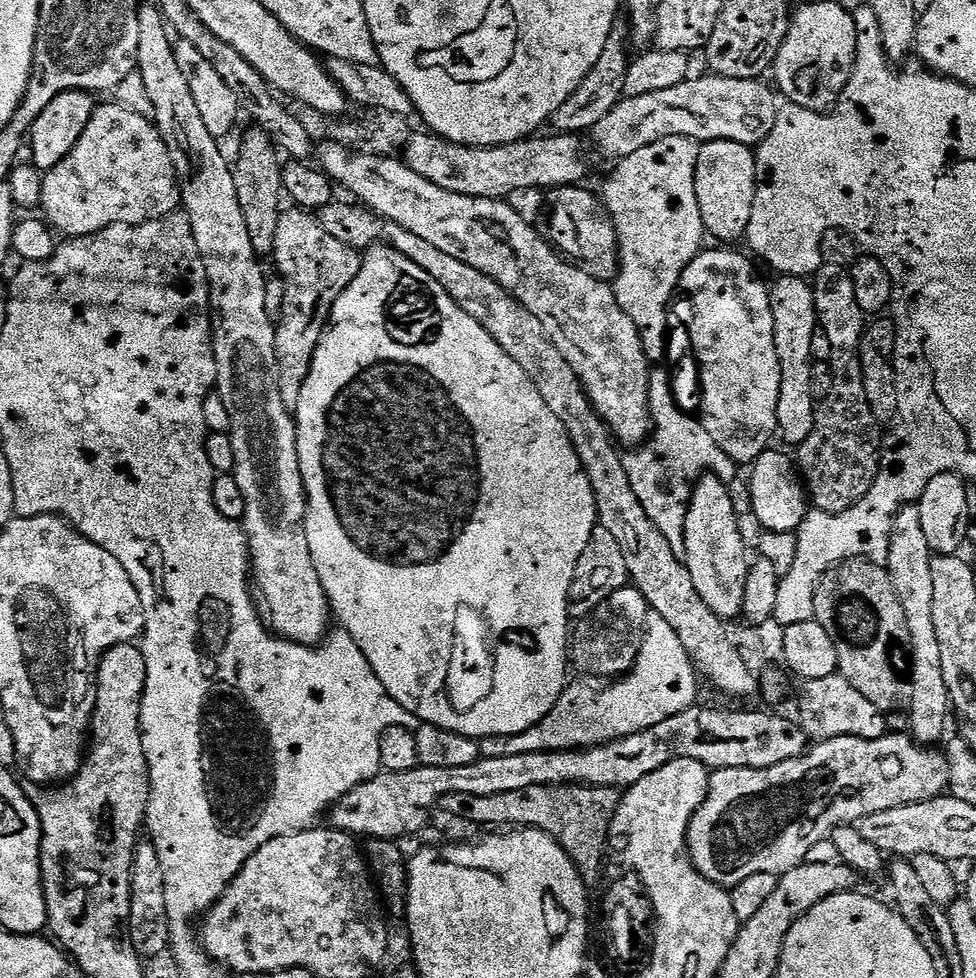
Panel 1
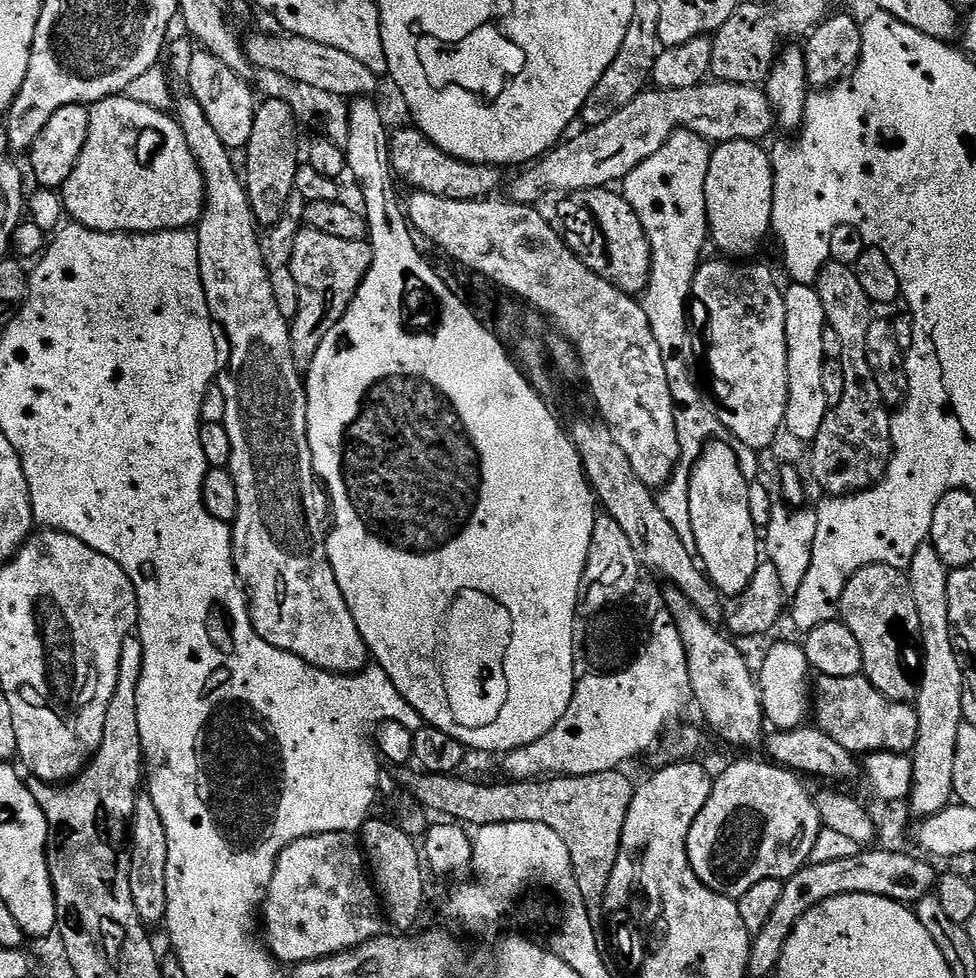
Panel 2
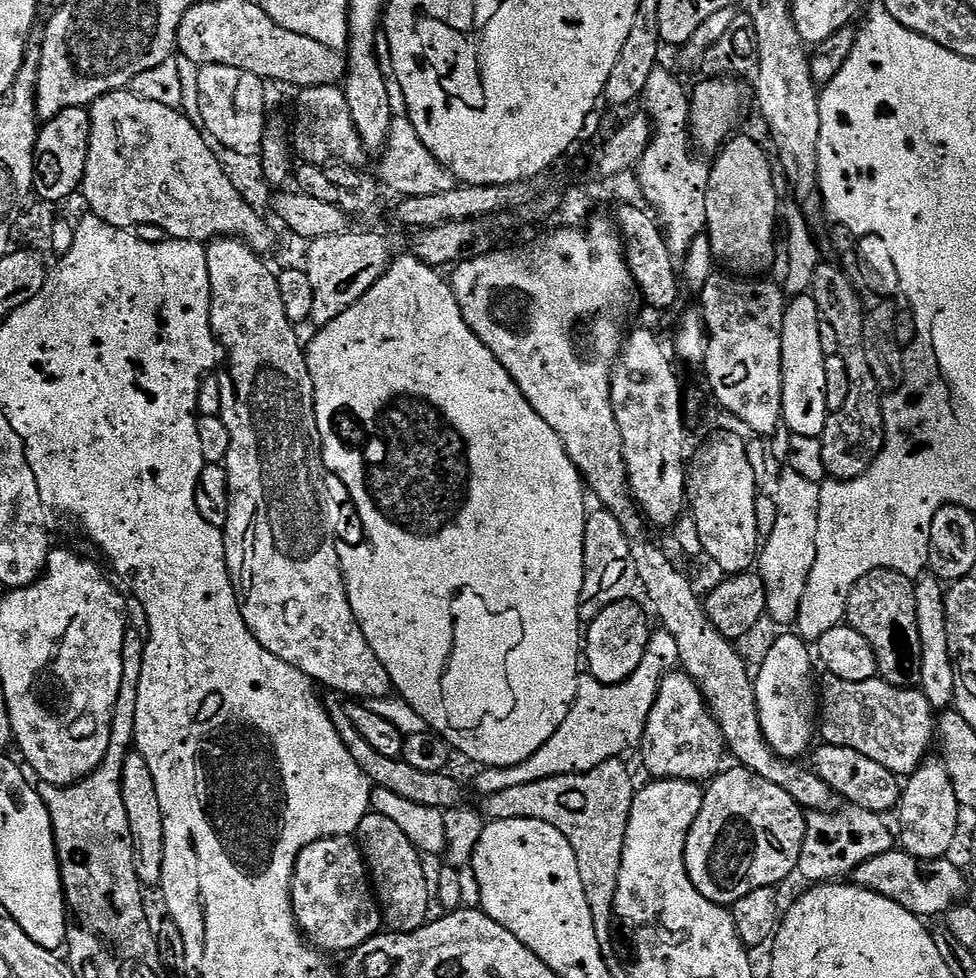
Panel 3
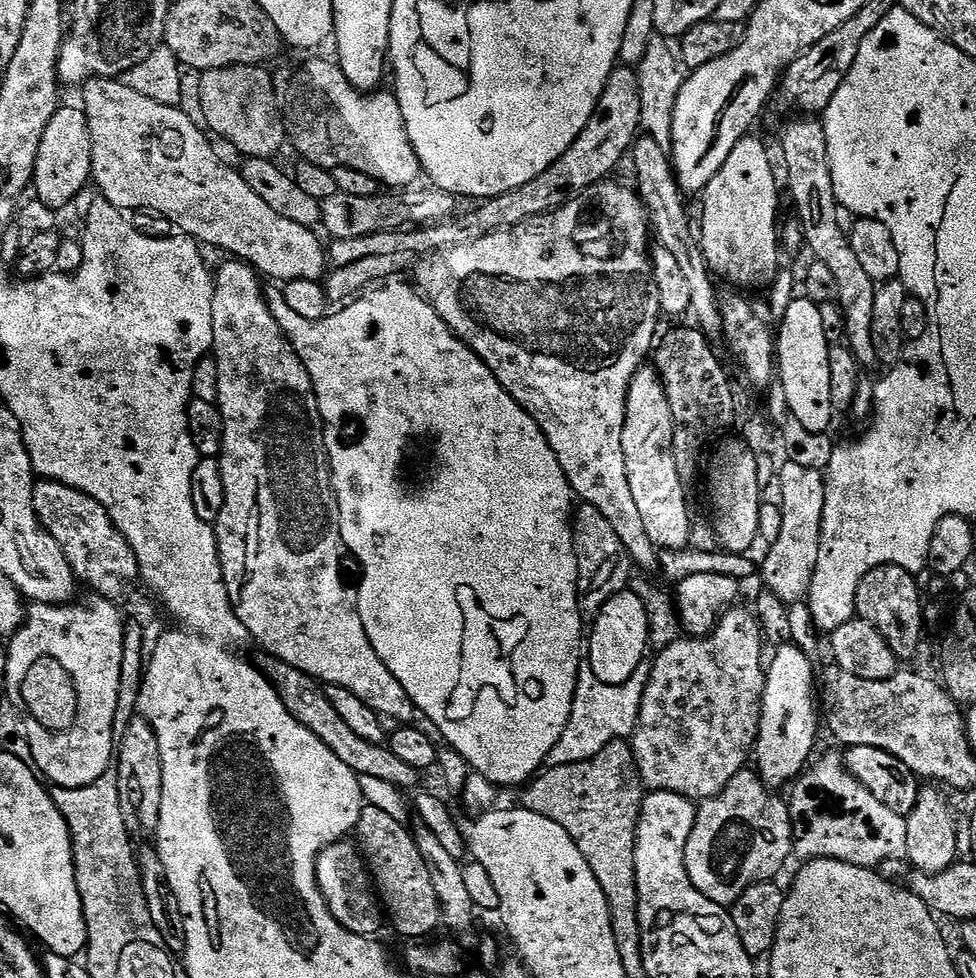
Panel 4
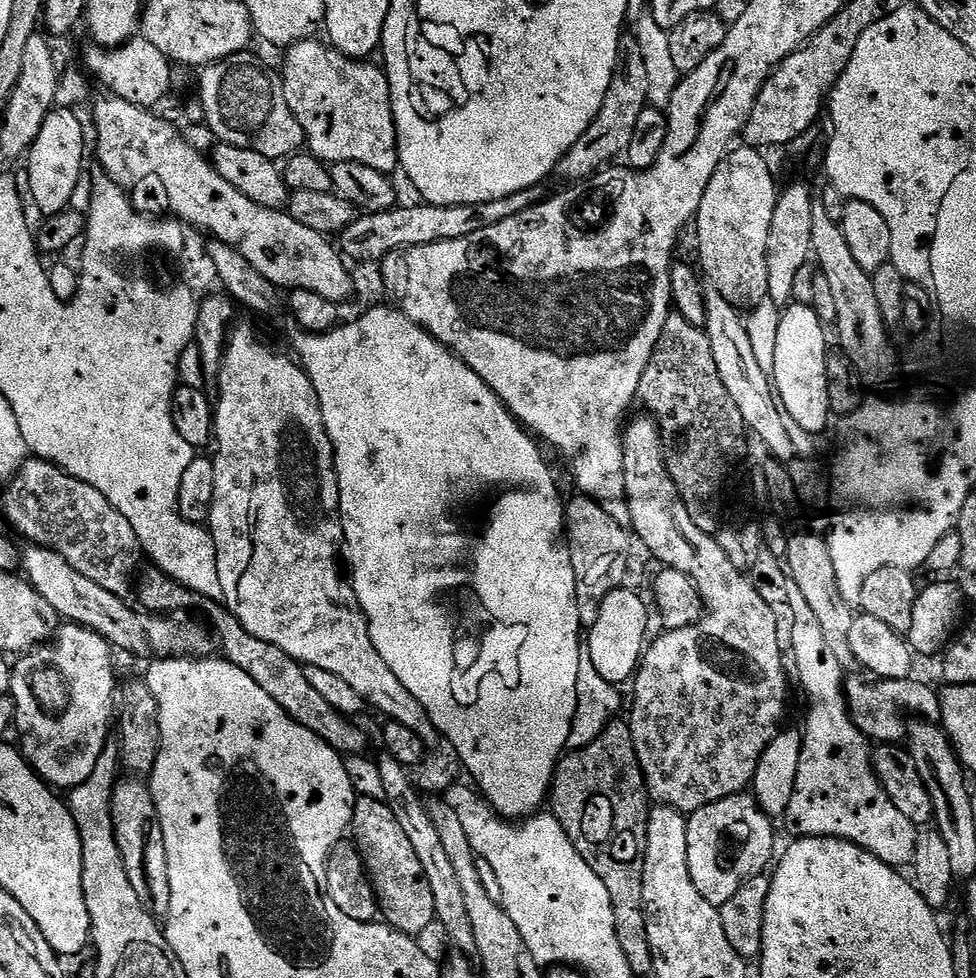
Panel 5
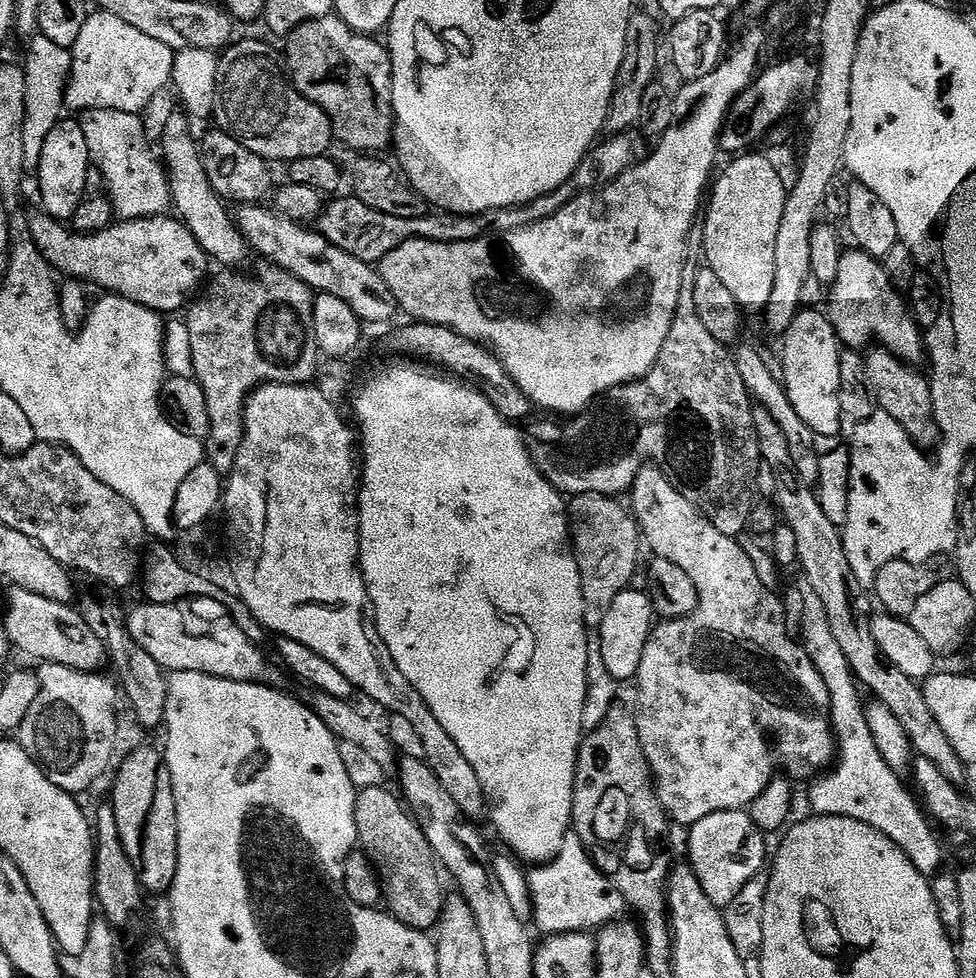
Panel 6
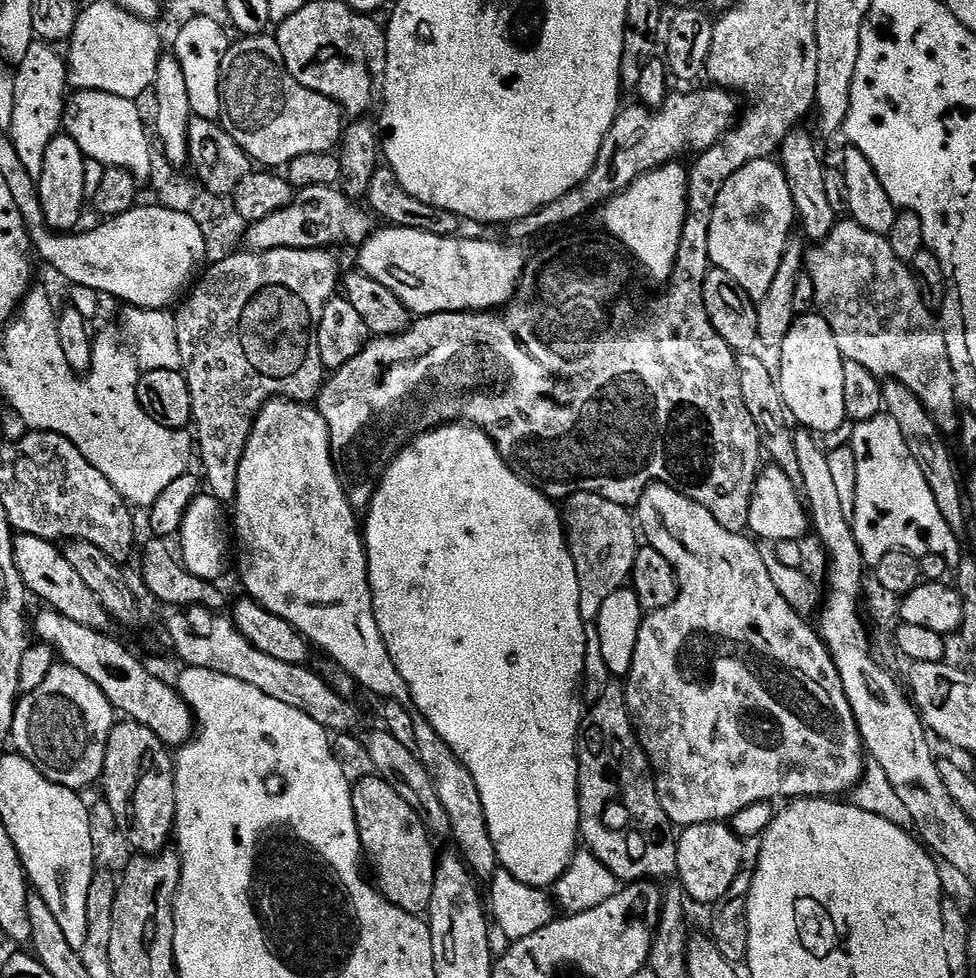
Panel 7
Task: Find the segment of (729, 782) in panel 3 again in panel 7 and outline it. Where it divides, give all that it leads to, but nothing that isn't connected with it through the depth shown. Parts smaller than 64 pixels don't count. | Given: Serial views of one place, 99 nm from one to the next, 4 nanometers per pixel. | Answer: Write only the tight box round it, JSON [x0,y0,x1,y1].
[676,823,745,906]

